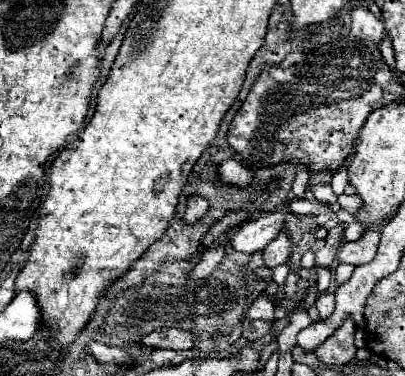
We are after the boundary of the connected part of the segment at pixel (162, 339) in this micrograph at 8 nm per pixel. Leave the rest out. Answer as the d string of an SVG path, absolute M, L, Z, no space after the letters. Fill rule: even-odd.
M156 329L150 335L142 337L142 343L152 349L170 349L170 351L186 351L194 345L194 335L184 329Z

